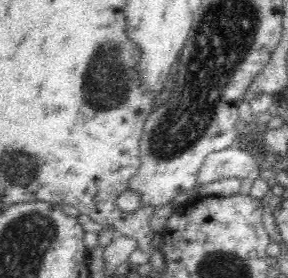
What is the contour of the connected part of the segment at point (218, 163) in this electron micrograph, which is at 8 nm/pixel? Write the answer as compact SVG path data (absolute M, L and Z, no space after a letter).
M236 144L227 149L211 152L197 174L197 185L206 185L229 178L243 180L248 178L257 162L250 152Z

